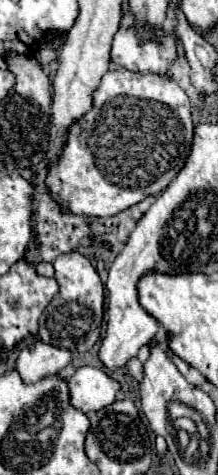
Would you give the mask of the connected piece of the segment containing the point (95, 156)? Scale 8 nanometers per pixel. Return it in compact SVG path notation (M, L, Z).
M107 71L93 93L93 109L67 133L67 143L47 175L49 193L75 215L111 217L149 195L159 195L185 167L193 143L193 117L187 93L167 75Z

